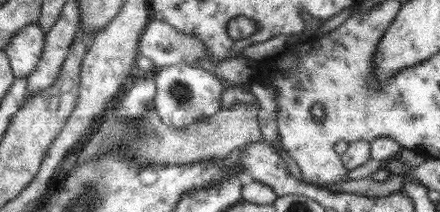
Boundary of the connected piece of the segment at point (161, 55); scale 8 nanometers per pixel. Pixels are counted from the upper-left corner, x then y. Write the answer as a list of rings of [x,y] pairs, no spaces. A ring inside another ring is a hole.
[[[157,17],[149,20],[140,36],[139,56],[148,57],[156,69],[196,64],[208,58],[208,49],[196,37],[184,35]]]

